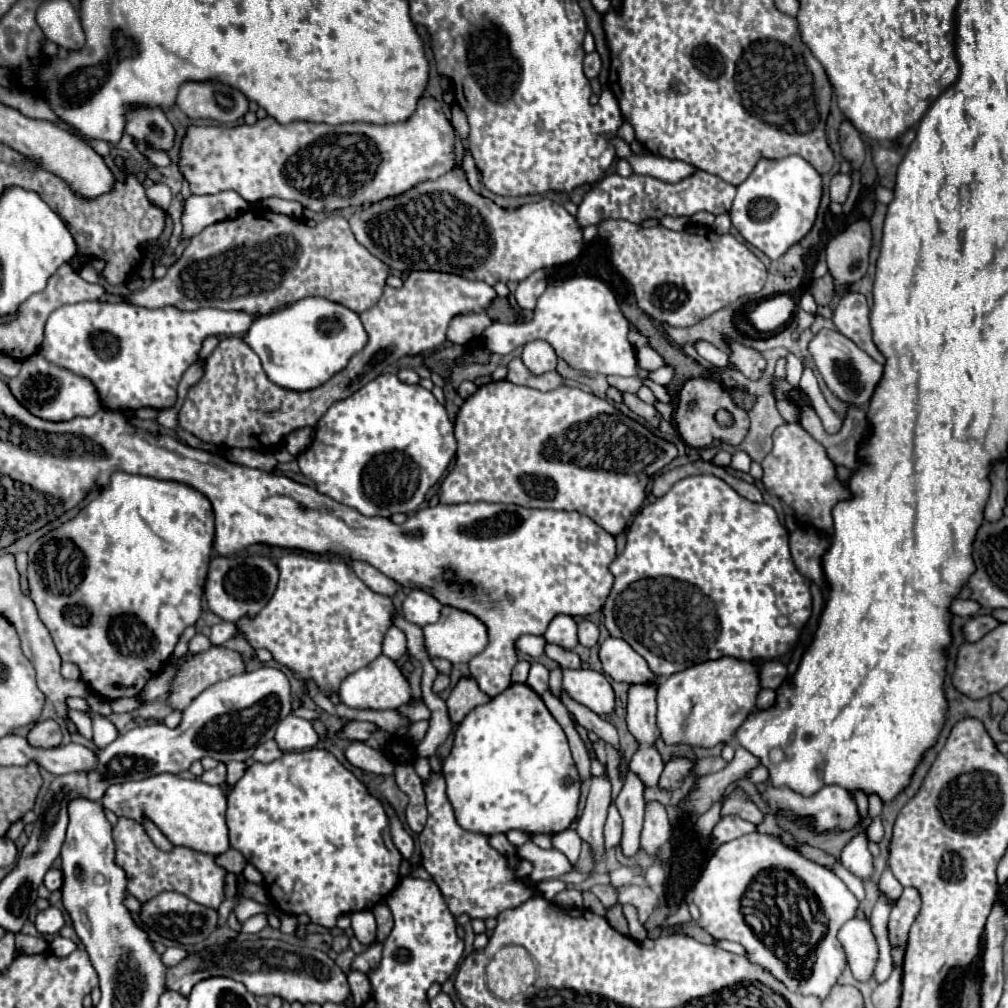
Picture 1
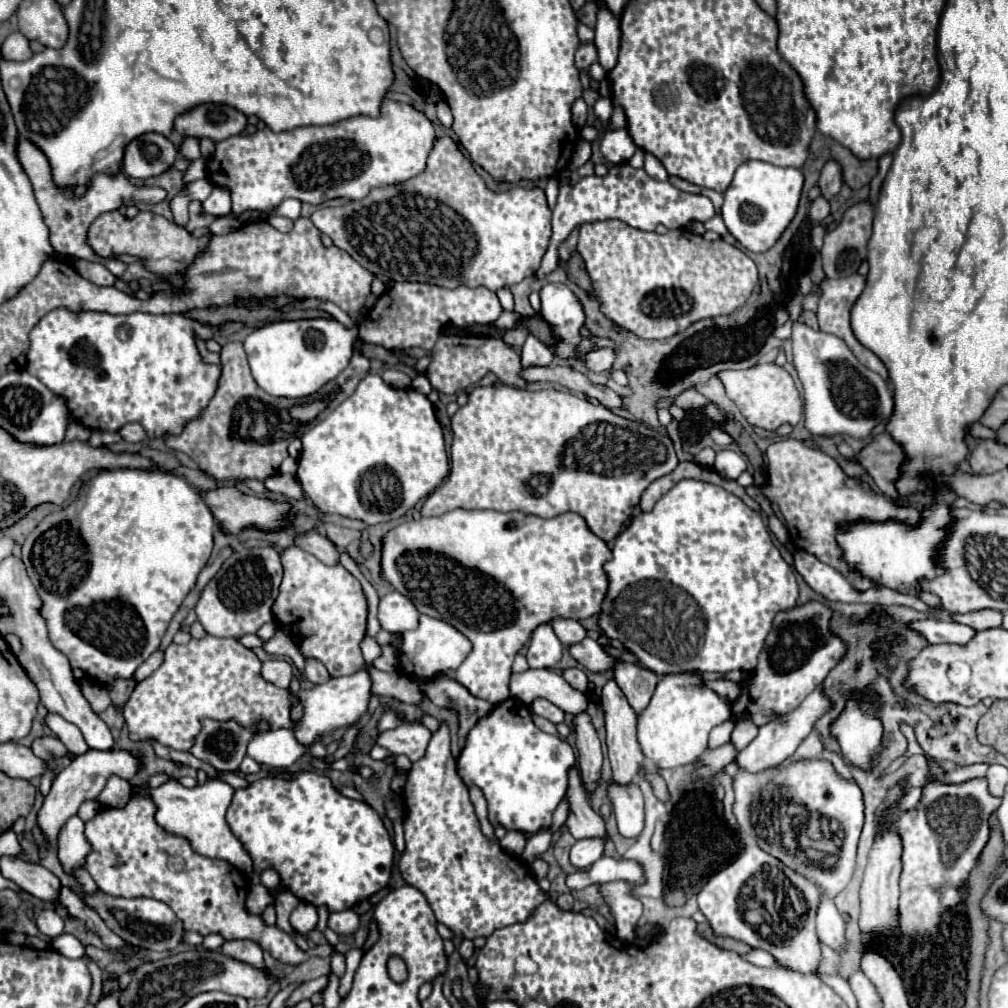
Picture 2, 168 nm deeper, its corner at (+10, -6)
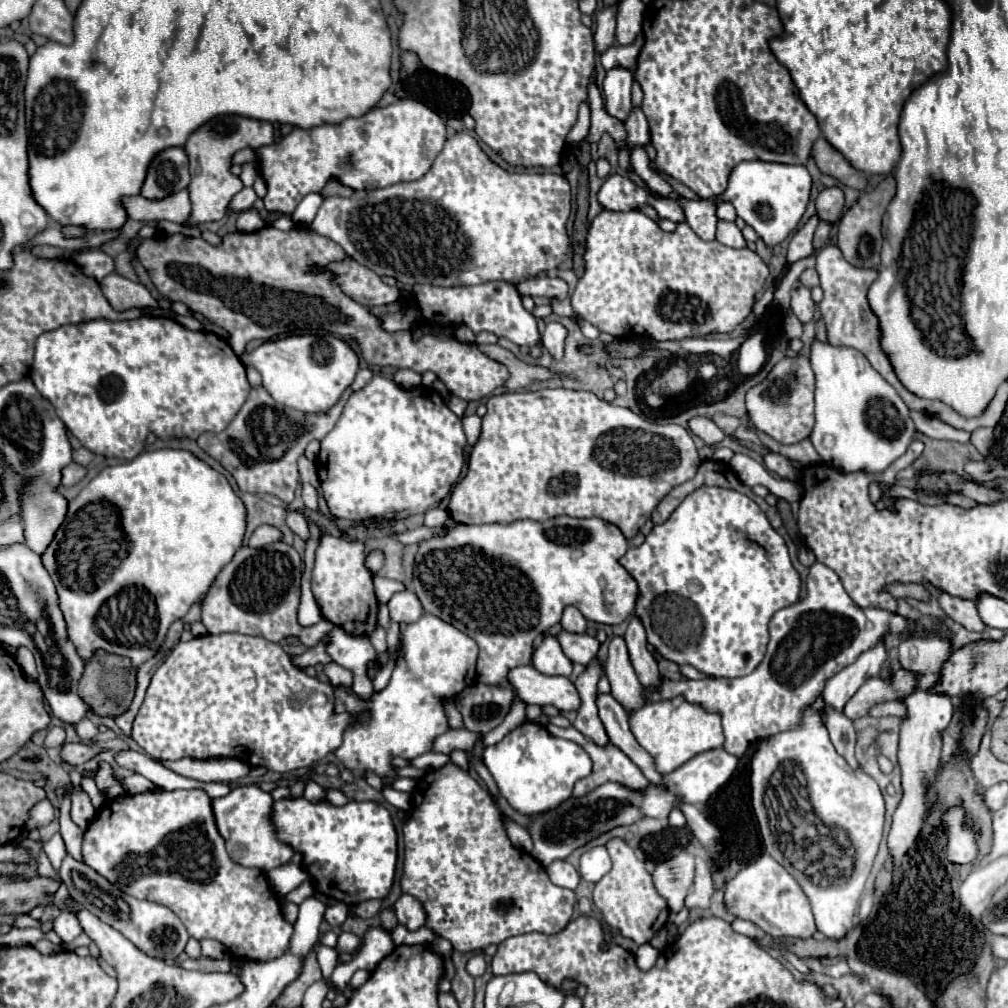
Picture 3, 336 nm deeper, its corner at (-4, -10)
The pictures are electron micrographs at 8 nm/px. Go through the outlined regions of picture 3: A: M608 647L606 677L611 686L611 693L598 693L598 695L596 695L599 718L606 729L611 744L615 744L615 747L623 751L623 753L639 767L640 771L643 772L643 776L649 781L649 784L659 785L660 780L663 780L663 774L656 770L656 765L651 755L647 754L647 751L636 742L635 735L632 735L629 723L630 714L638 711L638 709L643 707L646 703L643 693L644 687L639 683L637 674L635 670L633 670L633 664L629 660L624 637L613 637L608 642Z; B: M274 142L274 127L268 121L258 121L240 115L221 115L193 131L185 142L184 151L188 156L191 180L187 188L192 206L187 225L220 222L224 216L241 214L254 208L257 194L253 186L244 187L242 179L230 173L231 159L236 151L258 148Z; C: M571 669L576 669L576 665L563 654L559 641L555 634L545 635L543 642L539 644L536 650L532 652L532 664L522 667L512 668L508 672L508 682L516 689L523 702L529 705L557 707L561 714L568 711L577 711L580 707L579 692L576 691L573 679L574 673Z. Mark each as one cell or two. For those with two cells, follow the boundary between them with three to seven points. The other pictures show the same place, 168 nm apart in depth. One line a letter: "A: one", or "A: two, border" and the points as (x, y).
A: two, border (611, 693), (620, 704), (629, 714)
B: two, border (244, 187), (228, 202), (228, 212)
C: two, border (531, 665), (545, 674), (561, 675), (570, 678)

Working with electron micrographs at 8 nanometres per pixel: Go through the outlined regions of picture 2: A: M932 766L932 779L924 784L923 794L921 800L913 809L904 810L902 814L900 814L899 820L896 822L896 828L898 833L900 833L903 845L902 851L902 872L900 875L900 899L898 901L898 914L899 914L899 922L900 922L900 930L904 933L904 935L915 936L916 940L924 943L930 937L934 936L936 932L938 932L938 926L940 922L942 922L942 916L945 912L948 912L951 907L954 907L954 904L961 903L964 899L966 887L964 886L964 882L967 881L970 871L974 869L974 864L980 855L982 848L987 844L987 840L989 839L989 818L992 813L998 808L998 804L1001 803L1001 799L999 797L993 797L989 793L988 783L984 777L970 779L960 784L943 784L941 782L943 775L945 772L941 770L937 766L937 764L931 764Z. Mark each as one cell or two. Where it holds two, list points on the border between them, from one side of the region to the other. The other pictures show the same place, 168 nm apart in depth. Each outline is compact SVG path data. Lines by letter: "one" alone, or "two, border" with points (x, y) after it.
A: one

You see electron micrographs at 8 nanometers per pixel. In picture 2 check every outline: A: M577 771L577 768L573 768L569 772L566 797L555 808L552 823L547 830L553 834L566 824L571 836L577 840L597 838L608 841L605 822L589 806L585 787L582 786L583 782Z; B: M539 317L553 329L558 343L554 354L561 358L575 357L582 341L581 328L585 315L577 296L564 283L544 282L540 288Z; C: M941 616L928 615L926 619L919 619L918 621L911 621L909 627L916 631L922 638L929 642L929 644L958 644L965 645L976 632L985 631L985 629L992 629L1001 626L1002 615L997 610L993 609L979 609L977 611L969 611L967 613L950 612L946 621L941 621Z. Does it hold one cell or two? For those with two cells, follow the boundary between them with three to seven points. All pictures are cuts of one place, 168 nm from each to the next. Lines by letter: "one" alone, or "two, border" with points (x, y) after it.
A: two, border (566, 795), (569, 804), (568, 814), (565, 819), (566, 823)
B: one
C: two, border (948, 618), (966, 624), (976, 631)

